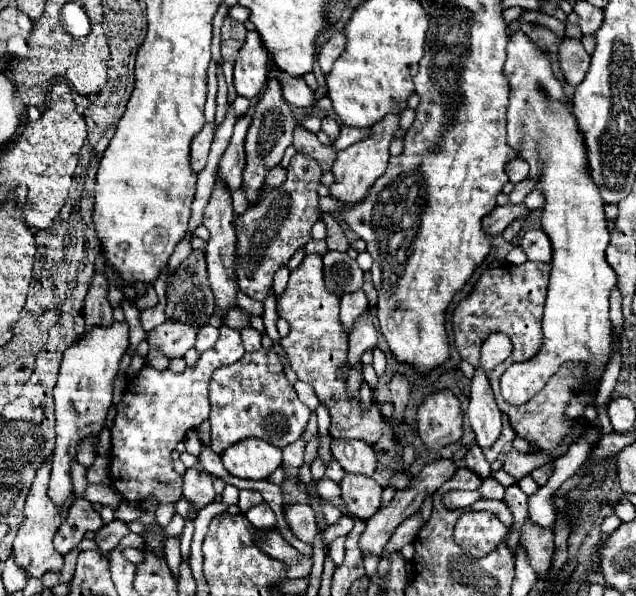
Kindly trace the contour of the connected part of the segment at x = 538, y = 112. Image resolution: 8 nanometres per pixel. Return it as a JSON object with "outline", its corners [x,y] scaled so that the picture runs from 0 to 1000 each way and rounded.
{"outline":[[[811,52],[799,69],[799,99],[792,116],[805,146],[799,176],[799,240],[830,270],[833,297],[849,297],[843,314],[852,317],[858,331],[852,384],[871,414],[852,535],[855,579],[846,596],[824,609],[802,612],[789,629],[789,663],[796,676],[808,680],[836,669],[843,653],[852,653],[893,606],[921,612],[921,626],[899,649],[903,663],[943,643],[959,599],[962,545],[956,535],[956,498],[969,478],[969,458],[950,428],[959,408],[950,341],[943,337],[943,320],[921,284],[921,250],[899,190],[899,169],[871,129],[862,92],[849,86],[830,59]]]}

